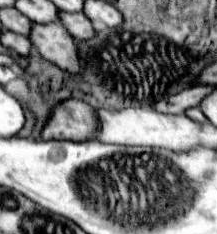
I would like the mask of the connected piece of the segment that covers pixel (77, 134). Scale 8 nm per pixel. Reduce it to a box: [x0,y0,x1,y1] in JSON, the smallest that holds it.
[43,100,99,140]

